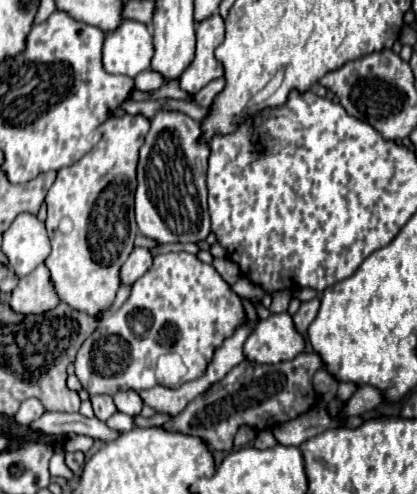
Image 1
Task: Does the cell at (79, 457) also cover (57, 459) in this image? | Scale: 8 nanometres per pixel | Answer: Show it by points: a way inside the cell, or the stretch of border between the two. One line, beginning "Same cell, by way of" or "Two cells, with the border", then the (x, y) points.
Two cells, with the border (65, 453), (65, 463), (76, 476)

